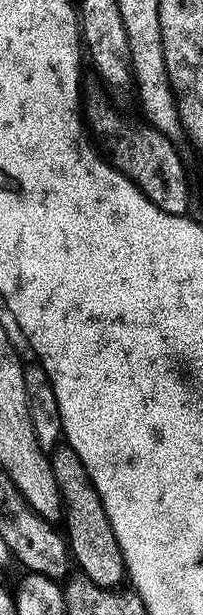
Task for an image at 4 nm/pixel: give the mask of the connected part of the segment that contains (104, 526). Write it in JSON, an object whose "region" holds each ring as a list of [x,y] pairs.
{"region":[[[59,446],[50,456],[50,465],[56,478],[56,486],[62,495],[62,515],[64,517],[64,535],[69,547],[73,563],[79,568],[81,575],[98,584],[101,588],[117,589],[121,580],[127,579],[126,563],[120,550],[120,542],[116,542],[116,534],[112,534],[112,522],[108,522],[108,514],[104,510],[104,502],[80,458],[69,446]]]}

